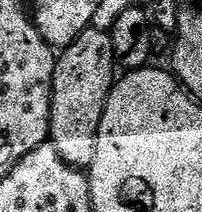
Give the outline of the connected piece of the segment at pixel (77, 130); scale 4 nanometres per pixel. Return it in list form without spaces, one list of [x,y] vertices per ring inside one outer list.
[[[91,27],[82,31],[74,43],[63,46],[56,58],[56,70],[52,80],[52,114],[50,115],[50,144],[56,148],[58,155],[75,169],[84,171],[94,163],[94,151],[98,147],[98,127],[102,123],[104,108],[108,95],[114,84],[113,75],[117,67],[111,32]]]

